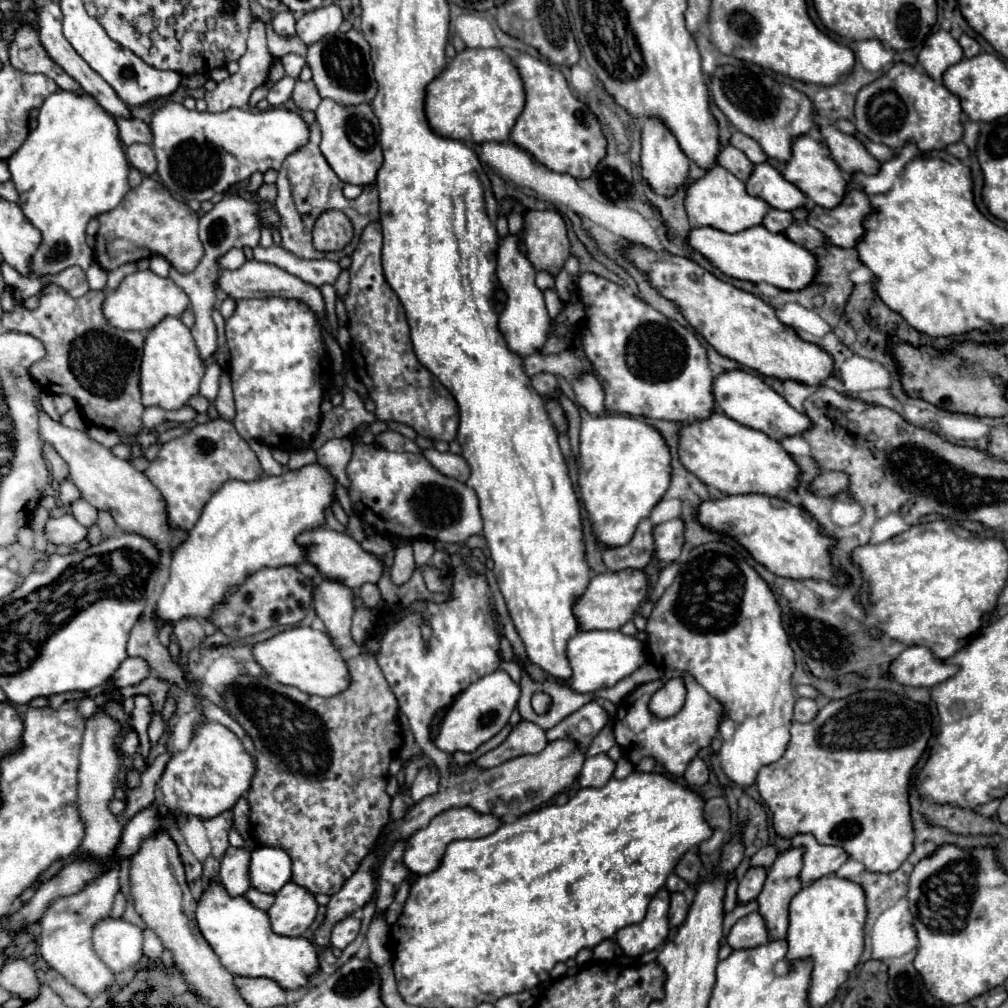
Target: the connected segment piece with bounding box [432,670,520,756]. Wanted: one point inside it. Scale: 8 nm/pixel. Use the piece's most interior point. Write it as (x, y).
(483, 709)

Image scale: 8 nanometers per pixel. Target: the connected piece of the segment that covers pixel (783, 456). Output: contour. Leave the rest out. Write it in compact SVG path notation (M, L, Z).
M716 408L706 420L682 424L678 436L678 458L682 466L700 478L706 486L724 494L754 492L784 498L798 484L798 466L776 440L764 436L764 432L736 424Z

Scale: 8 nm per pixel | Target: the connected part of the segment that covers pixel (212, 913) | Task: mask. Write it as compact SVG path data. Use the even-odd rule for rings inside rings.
M212 882L210 888L202 894L196 910L196 920L202 936L218 954L224 968L236 976L270 978L280 984L280 988L294 992L312 984L320 974L318 954L310 940L274 934L264 910L254 908L242 896L228 896L228 892L224 892L222 884L218 882Z

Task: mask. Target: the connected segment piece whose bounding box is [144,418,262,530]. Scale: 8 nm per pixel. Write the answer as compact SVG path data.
M212 420L192 426L180 438L174 438L160 446L158 458L144 472L146 478L160 490L166 502L168 524L180 530L192 530L204 504L210 496L228 480L256 480L262 476L262 466L248 442L236 432L228 420Z

